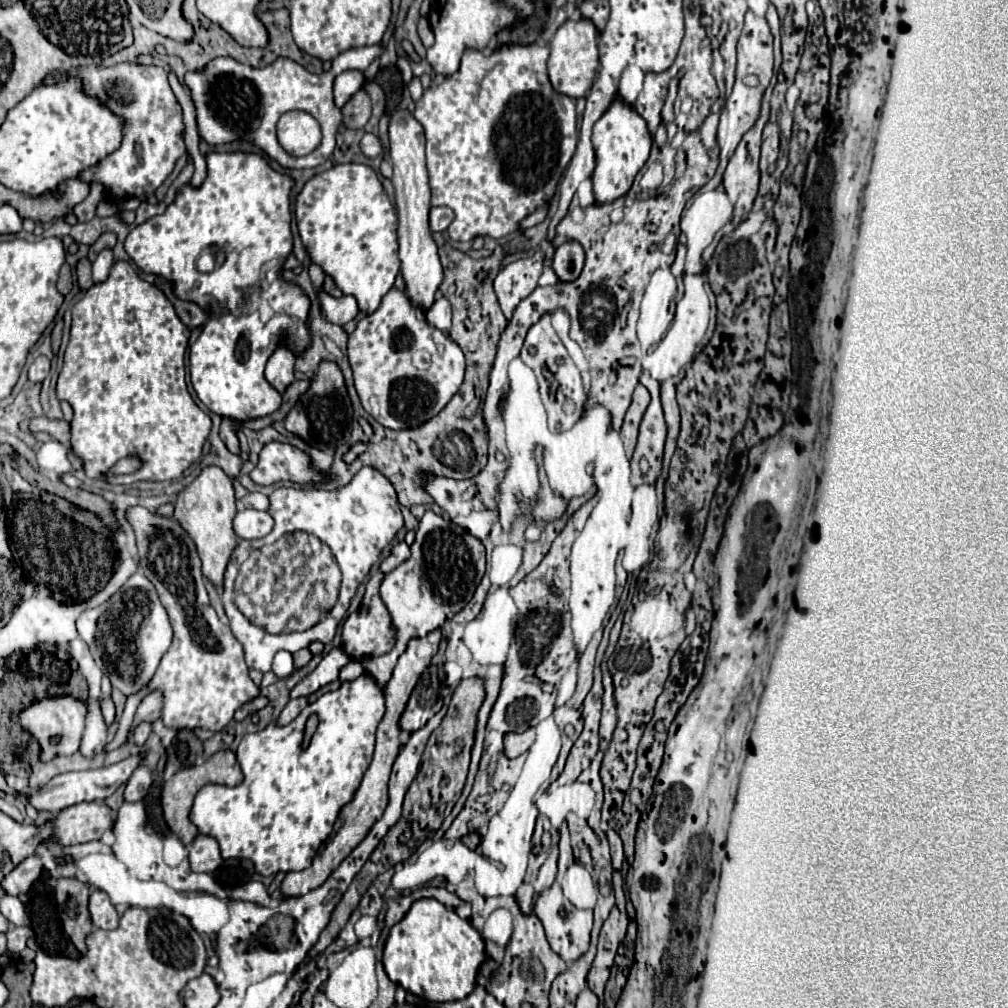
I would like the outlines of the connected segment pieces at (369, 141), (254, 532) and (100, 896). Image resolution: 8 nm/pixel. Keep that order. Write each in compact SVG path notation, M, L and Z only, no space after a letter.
M364 134L360 146L362 146L362 152L364 152L368 158L376 158L376 156L380 156L382 150L384 150L384 148L382 148L382 142L380 142L380 138L378 138L376 134Z
M242 510L234 518L234 532L244 540L264 538L274 526L274 520L268 512L260 510Z
M100 890L90 894L90 916L92 916L92 924L102 930L114 930L118 928L118 922L120 922L120 916L114 904L110 902L108 894Z

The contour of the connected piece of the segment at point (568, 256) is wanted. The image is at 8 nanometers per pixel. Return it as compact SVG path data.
M568 240L556 248L554 254L554 272L560 280L576 280L584 266L584 248L576 240Z

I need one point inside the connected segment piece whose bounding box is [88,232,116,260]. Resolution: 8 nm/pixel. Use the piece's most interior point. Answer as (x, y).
(107, 239)

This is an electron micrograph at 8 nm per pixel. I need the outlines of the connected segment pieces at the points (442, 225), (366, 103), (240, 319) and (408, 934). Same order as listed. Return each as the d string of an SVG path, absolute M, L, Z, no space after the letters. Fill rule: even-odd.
M430 208L430 230L444 232L454 220L454 212L450 208Z
M360 88L342 108L342 116L344 116L344 126L346 128L364 128L368 118L370 118L370 96L364 88Z
M214 152L214 154L208 154L206 158L208 162L208 176L204 180L204 184L200 188L190 188L190 186L184 186L182 192L176 196L174 204L170 204L166 208L166 212L162 216L154 216L152 220L148 220L146 224L142 226L136 226L130 236L126 238L126 252L128 256L138 264L138 268L142 268L144 272L150 272L150 274L160 274L164 276L166 280L172 280L174 282L174 292L182 298L182 300L192 300L196 304L200 304L206 312L210 312L210 318L208 322L204 324L204 330L200 334L200 338L190 346L190 380L192 380L192 386L196 390L196 396L202 400L202 404L212 410L214 414L220 414L224 418L232 418L232 420L252 420L252 418L262 418L262 416L268 416L272 414L274 410L278 410L282 403L282 395L274 389L265 379L264 370L266 368L266 362L270 358L270 354L276 350L278 342L284 340L288 344L290 350L294 350L294 354L298 354L302 348L308 346L308 328L306 328L306 316L308 316L308 308L310 308L310 300L304 296L304 292L296 286L288 286L282 278L280 278L280 266L284 264L286 256L292 252L292 232L290 232L290 220L292 220L292 214L290 214L290 190L292 190L292 180L284 174L278 174L274 172L266 160L258 154L244 154L244 152ZM204 250L210 250L210 252L220 252L216 254L218 262L216 268L208 274L200 272L196 268L196 262L198 262L198 256L204 252Z
M432 898L416 900L404 920L390 930L382 958L392 982L428 1002L466 998L476 986L476 976L484 960L486 944L482 934L468 920L462 920Z

